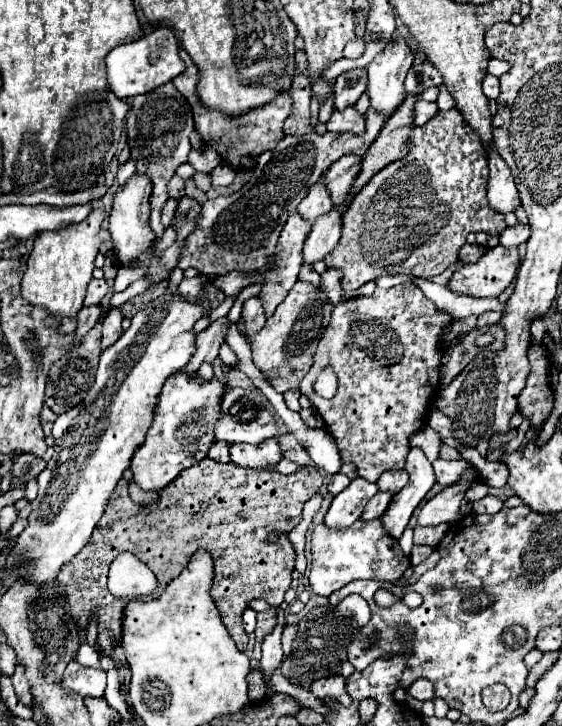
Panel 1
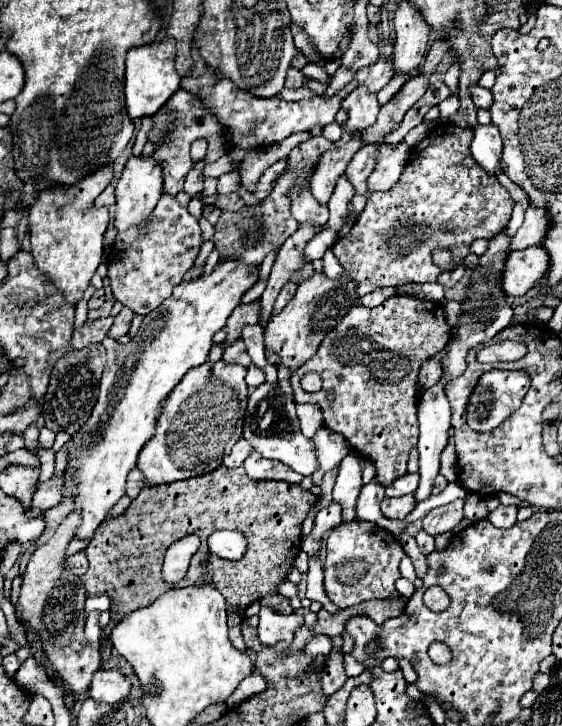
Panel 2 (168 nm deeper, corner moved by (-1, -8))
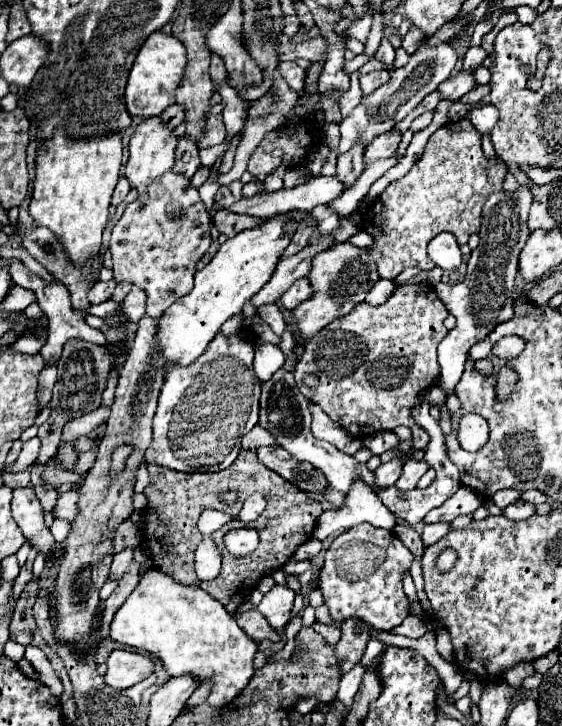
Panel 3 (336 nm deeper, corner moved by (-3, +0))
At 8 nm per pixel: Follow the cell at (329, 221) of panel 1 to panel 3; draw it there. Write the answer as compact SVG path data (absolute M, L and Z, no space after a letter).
M356 142L348 152L340 154L336 178L340 178L340 182L344 182L346 186L352 186L360 178L360 174L364 172L362 156L364 156L364 144L362 142Z

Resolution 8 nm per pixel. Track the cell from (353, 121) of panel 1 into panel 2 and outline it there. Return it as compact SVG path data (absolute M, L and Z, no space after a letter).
M358 88L342 100L340 108L348 114L348 120L342 124L346 132L370 128L376 122L380 110L376 102L376 94L366 94L366 90L358 90Z

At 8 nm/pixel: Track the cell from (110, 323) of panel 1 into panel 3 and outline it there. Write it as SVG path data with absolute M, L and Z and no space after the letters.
M132 286L132 290L128 292L128 296L124 298L124 314L130 322L138 322L144 312L146 312L146 292L140 290L138 286Z

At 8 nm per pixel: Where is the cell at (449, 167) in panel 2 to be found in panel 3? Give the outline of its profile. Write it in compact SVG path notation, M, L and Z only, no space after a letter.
M468 118L458 120L458 122L448 122L446 126L436 130L430 136L424 154L420 156L420 160L416 160L412 170L404 178L392 182L374 202L372 222L364 222L366 232L374 238L374 246L370 246L370 254L372 254L372 258L376 258L380 278L394 280L408 266L416 266L420 270L432 270L436 264L428 258L426 248L428 248L428 242L434 236L438 236L440 232L452 232L456 236L458 244L466 244L470 234L480 230L482 206L484 206L488 194L502 188L504 176L506 176L506 162L502 158L484 156L482 146L480 146L480 132L474 130L474 126L472 126L472 122L468 122Z

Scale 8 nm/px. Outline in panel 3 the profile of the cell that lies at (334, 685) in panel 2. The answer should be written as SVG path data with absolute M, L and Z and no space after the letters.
M346 618L340 628L342 628L342 638L336 644L336 656L340 658L340 668L348 672L360 662L366 644L370 640L372 626L360 622L360 618Z

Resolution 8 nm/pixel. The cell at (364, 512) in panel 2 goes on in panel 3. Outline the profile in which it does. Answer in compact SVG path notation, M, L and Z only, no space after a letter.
M392 458L390 462L380 464L374 474L376 474L376 486L378 488L380 486L392 486L392 484L396 484L396 480L402 474L402 462L398 458Z

